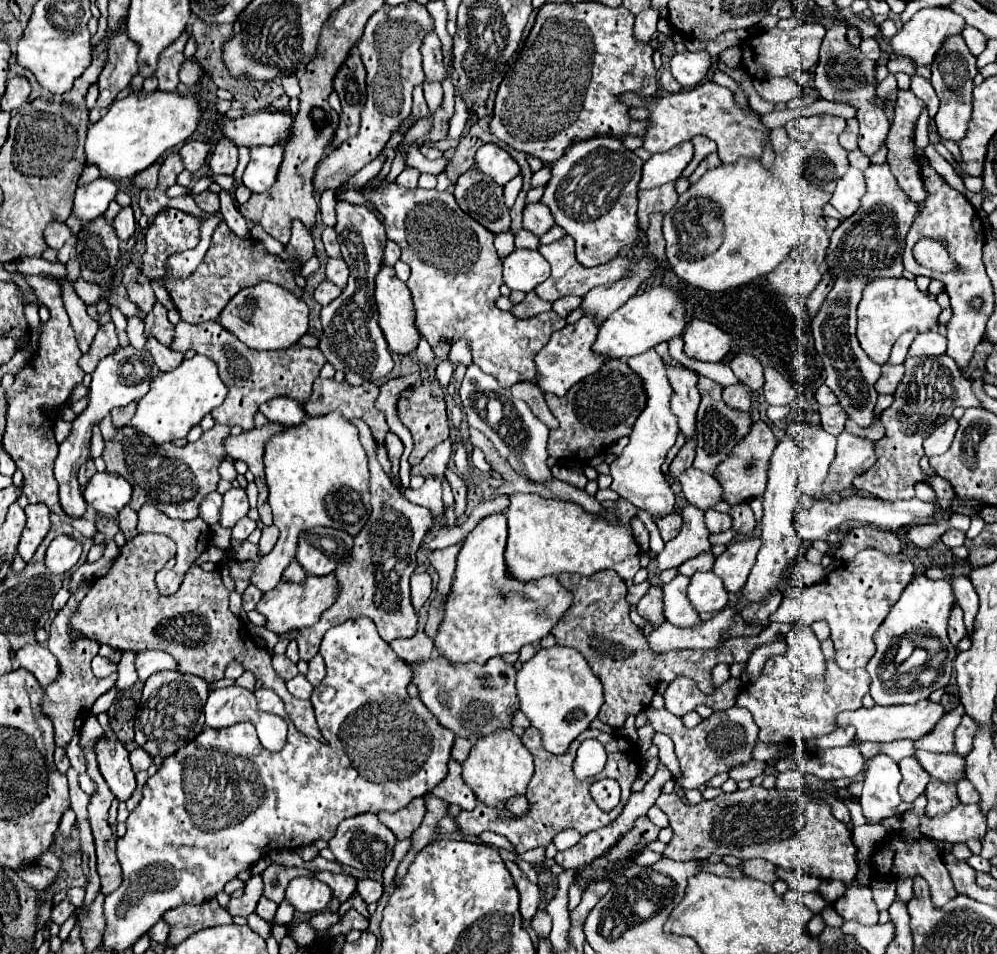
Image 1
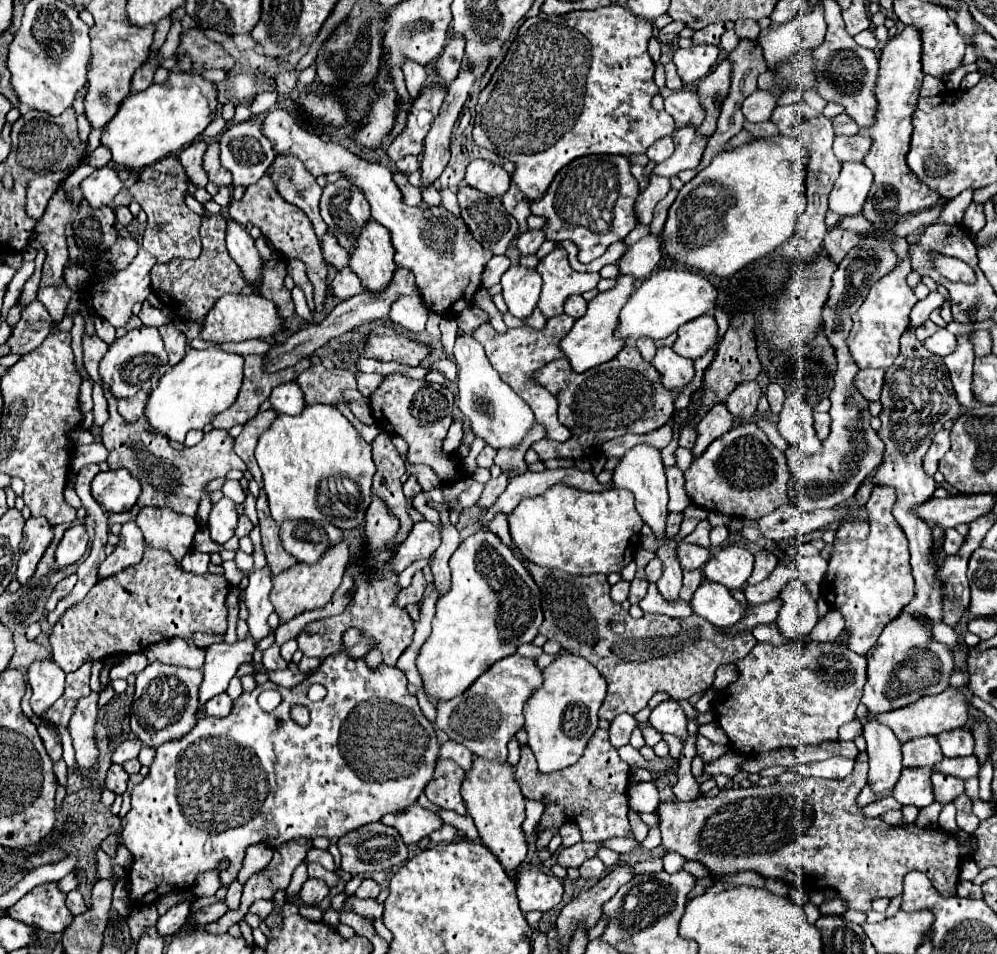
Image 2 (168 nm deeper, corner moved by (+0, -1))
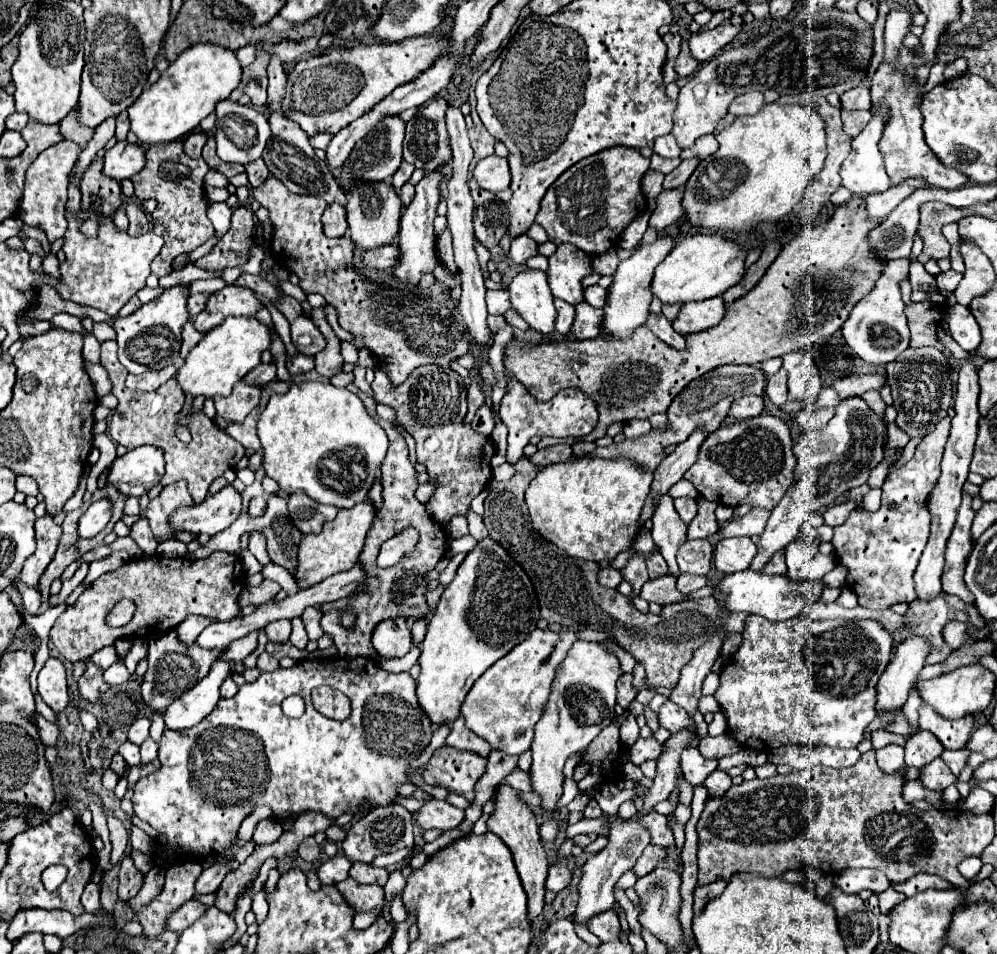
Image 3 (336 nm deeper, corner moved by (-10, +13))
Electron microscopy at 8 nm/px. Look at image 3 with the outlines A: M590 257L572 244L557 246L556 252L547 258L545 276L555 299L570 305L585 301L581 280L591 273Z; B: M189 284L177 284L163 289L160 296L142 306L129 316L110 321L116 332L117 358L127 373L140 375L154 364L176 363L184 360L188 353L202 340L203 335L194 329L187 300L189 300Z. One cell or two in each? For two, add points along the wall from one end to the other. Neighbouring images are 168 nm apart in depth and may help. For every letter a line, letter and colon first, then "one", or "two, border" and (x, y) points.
A: one
B: two, border (191, 320), (181, 329), (181, 343), (178, 352), (180, 359)

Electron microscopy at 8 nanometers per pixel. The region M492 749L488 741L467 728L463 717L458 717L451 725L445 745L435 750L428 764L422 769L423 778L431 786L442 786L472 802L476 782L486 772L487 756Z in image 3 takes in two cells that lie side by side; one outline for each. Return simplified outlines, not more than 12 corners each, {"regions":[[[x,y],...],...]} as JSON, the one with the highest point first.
{"regions":[[[463,717],[452,723],[445,745],[487,758],[488,741],[467,728]],[[444,745],[422,774],[472,802],[487,762]]]}

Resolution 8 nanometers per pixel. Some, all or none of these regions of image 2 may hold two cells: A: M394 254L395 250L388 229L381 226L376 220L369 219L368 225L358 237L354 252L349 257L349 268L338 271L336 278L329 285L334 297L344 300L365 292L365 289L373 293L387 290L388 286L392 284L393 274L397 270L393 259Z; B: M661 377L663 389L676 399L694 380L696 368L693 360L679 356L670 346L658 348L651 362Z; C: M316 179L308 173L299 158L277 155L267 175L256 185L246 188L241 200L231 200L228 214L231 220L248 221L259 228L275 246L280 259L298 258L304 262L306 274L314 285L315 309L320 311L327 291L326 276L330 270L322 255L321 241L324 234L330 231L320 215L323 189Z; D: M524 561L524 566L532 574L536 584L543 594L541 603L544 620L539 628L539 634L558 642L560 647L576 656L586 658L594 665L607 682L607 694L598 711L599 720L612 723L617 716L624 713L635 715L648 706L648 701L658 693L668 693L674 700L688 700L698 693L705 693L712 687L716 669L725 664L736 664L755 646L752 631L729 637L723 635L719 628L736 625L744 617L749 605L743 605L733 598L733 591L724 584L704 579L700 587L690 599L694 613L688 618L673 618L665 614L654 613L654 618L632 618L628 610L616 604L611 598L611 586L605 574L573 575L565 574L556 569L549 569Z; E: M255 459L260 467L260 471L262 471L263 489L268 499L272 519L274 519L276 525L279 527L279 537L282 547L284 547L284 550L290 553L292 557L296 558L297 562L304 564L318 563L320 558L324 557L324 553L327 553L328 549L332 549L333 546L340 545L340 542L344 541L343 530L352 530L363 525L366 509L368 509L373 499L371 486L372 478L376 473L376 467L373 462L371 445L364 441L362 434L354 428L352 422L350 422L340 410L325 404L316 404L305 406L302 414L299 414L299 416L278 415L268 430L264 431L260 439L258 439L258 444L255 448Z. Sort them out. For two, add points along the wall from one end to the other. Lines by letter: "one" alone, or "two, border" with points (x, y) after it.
A: two, border (350, 267), (358, 278), (365, 288)
B: one
C: two, border (268, 174), (279, 193), (303, 211), (310, 220), (315, 235), (321, 240)
D: two, border (693, 614), (696, 613), (704, 617), (718, 629)
E: two, border (278, 526), (287, 519), (308, 519), (330, 522), (342, 531)

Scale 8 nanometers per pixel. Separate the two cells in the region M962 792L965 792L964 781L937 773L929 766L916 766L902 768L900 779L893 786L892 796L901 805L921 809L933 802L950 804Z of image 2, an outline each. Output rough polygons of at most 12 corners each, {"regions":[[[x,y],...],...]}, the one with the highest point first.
{"regions":[[[929,766],[903,767],[892,796],[918,808],[934,800]],[[936,771],[934,800],[950,804],[965,792],[964,781]]]}

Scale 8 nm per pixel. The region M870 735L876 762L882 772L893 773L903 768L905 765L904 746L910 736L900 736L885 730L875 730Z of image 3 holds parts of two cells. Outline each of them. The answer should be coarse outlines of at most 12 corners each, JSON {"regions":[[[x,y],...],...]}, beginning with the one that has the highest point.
{"regions":[[[875,730],[870,733],[874,750],[898,744],[906,746],[910,736]],[[898,744],[875,750],[882,772],[905,765],[905,748]]]}

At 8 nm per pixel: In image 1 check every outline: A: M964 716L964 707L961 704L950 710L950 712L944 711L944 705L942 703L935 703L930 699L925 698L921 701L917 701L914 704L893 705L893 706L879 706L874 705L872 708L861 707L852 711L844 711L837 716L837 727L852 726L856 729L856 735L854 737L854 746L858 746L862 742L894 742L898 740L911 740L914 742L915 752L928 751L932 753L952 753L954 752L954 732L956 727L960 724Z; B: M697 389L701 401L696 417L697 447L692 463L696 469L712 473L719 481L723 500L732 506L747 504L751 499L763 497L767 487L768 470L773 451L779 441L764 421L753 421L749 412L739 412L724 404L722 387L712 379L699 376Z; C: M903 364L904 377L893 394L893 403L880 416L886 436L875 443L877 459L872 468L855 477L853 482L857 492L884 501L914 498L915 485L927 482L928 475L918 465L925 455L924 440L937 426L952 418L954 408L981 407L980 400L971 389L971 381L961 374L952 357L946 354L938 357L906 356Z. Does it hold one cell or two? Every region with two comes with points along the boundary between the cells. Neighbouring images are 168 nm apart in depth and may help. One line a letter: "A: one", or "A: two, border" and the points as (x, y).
A: two, border (947, 712), (929, 732), (912, 741)
B: two, border (753, 421), (747, 433), (734, 445), (728, 455), (715, 466)
C: one

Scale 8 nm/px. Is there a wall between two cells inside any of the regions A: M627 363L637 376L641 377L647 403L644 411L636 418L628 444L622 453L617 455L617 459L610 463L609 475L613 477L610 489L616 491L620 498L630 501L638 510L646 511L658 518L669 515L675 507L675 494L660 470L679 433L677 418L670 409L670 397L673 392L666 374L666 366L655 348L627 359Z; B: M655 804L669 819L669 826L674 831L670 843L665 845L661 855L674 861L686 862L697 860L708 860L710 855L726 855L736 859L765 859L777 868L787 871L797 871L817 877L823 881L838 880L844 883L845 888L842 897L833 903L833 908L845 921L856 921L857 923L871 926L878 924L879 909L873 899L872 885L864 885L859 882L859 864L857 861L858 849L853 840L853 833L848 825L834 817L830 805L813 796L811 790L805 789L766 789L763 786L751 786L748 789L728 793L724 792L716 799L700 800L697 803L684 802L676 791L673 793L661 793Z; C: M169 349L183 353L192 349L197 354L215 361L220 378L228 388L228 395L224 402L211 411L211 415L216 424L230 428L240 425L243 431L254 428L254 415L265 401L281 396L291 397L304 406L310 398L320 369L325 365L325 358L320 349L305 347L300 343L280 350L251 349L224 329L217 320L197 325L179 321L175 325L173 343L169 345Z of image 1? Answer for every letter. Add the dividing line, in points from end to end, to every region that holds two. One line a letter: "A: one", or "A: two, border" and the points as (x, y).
A: one
B: one
C: one

